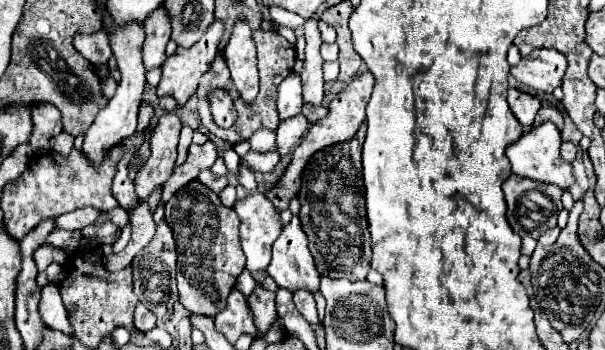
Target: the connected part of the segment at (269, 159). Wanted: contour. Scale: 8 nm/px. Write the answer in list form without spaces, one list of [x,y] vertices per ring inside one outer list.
[[[274,146],[274,148],[268,150],[266,154],[256,152],[256,150],[250,150],[242,160],[244,160],[244,162],[248,164],[248,168],[252,168],[254,172],[270,172],[270,170],[278,164],[280,156],[278,156],[276,146]]]

